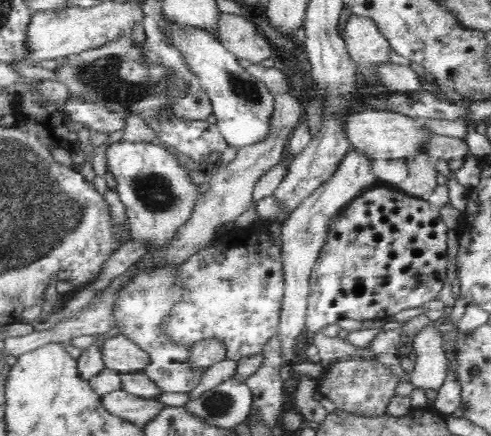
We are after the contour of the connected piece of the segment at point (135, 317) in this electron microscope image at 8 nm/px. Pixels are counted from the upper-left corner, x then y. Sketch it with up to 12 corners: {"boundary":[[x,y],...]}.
{"boundary":[[142,270],[119,291],[120,334],[151,362],[142,371],[165,393],[192,392],[202,372],[190,348],[162,335],[174,271]]}

